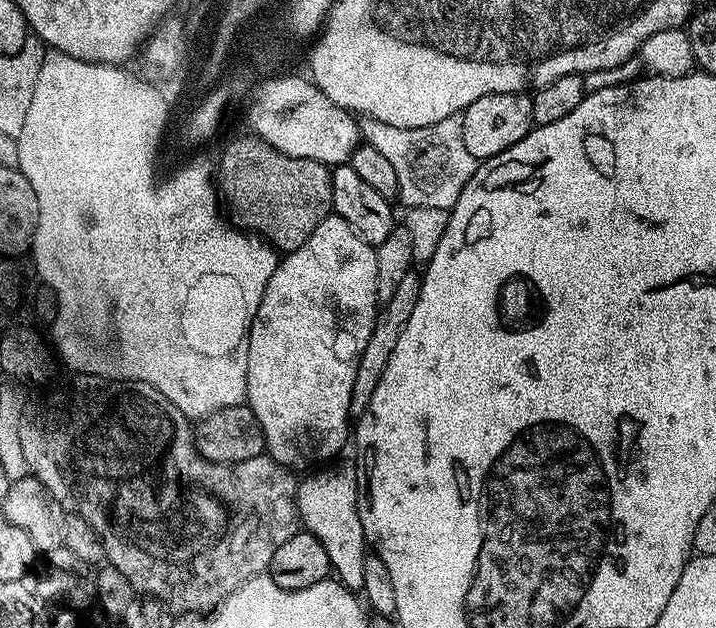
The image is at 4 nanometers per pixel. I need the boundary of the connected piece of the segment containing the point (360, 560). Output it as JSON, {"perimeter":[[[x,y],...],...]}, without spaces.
{"perimeter":[[[335,464],[321,467],[316,470],[321,472],[302,480],[298,486],[296,501],[303,527],[314,533],[326,546],[333,573],[345,588],[359,593],[366,578],[366,558],[370,555],[362,515],[362,476],[357,465],[355,468],[352,464]]]}

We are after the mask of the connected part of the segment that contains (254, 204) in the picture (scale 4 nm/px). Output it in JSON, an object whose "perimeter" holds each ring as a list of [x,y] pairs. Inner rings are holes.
{"perimeter":[[[247,134],[248,136],[240,136],[237,140],[232,140],[224,148],[224,188],[222,184],[222,196],[232,203],[232,208],[236,211],[236,216],[241,220],[241,225],[247,226],[249,229],[255,230],[257,233],[263,234],[269,241],[274,242],[275,247],[281,253],[287,254],[298,250],[298,246],[302,246],[302,242],[306,242],[306,238],[310,238],[312,231],[324,221],[333,211],[332,207],[332,174],[329,165],[311,160],[310,158],[294,158],[282,154],[282,150],[278,150],[274,146],[270,146],[266,141],[261,140],[255,134]]]}

